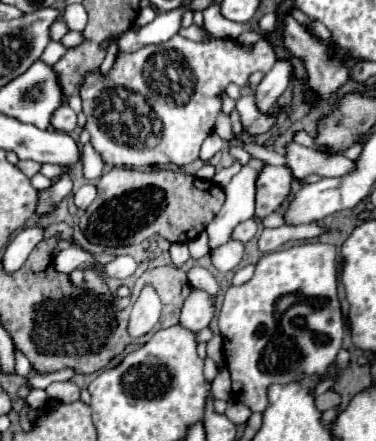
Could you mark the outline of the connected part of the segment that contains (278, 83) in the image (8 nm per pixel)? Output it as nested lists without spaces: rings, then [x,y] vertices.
[[[277,60],[277,64],[265,74],[265,78],[255,88],[255,104],[259,112],[271,110],[277,98],[287,90],[291,72],[293,72],[293,66],[289,60]]]

